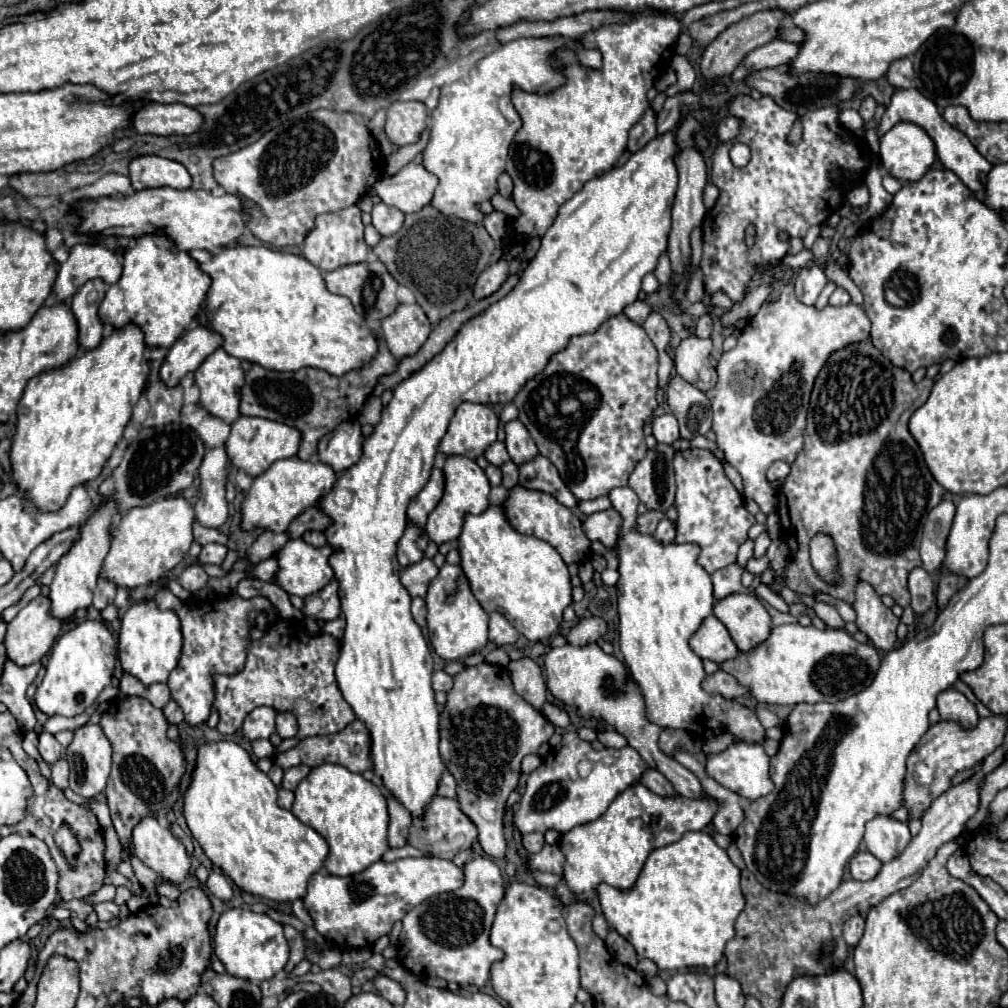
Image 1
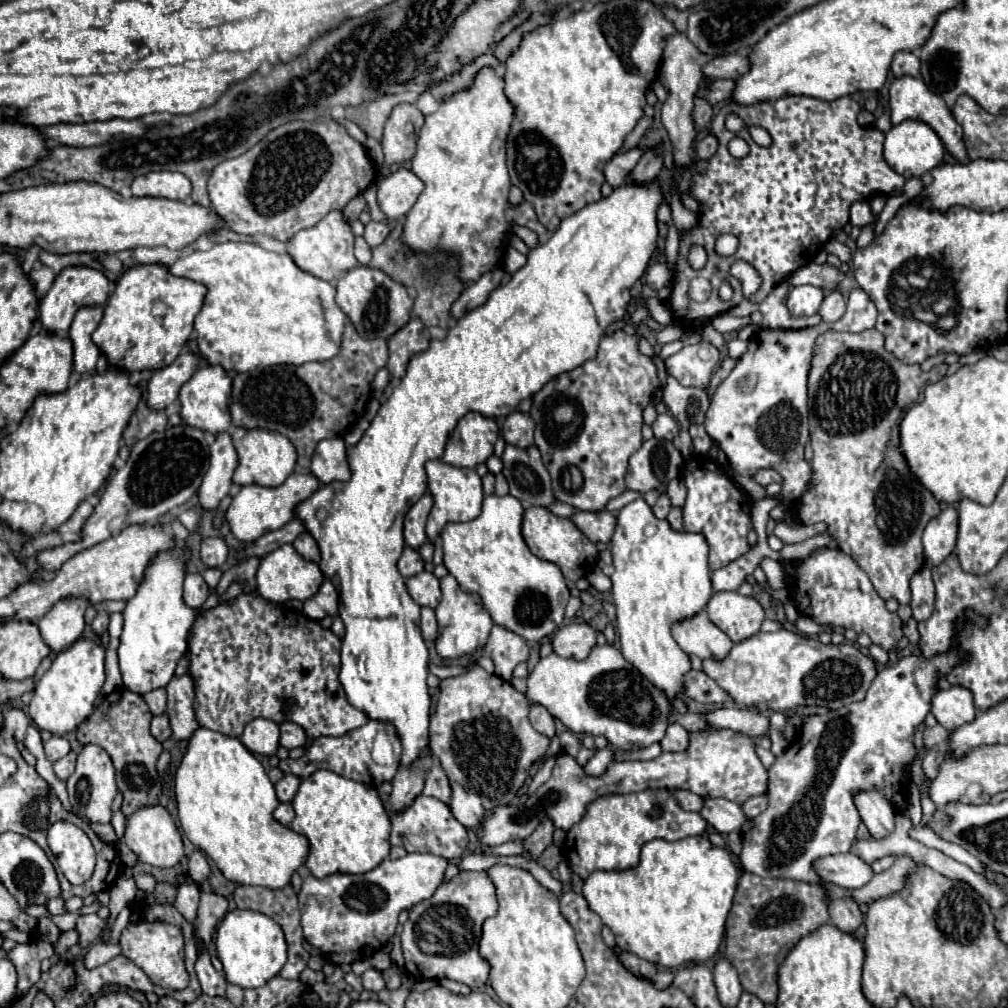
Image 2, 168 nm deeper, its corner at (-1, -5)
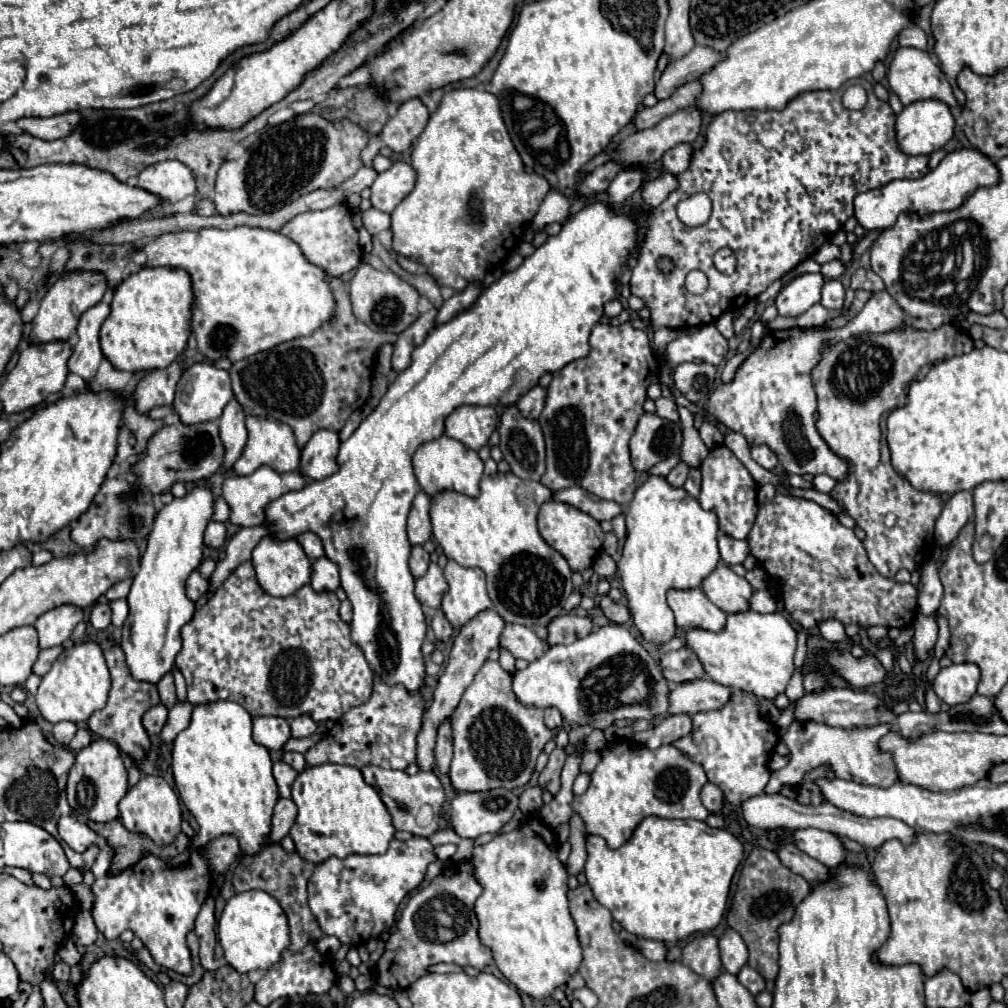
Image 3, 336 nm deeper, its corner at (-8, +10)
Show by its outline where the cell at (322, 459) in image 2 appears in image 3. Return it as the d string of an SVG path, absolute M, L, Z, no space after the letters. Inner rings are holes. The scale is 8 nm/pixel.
M319 430L311 436L309 444L301 450L301 462L299 462L299 474L309 480L323 480L325 476L331 476L337 472L337 448L339 448L339 436L331 430Z

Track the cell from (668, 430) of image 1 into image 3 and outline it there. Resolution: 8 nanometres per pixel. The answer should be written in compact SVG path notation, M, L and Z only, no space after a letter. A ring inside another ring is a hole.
M657 398L655 400L655 406L657 406L657 416L665 418L665 420L671 420L671 422L679 422L679 412L677 412L677 404L671 400L671 398Z

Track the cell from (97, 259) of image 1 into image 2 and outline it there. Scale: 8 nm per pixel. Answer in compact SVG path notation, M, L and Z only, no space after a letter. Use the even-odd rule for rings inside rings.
M66 267L58 273L52 289L46 293L46 297L40 303L40 319L46 331L54 331L58 335L68 335L70 323L74 319L74 313L82 305L104 305L110 293L110 281L108 277L92 267Z

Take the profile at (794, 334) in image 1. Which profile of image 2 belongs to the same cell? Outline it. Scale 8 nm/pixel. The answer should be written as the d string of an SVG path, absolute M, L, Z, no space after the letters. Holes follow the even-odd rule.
M854 289L848 297L848 309L842 319L834 323L820 323L818 327L804 329L758 329L750 341L748 351L736 361L730 375L712 391L710 409L706 413L706 433L726 453L730 467L742 477L754 477L760 469L776 469L782 475L782 497L786 503L794 503L810 485L810 465L804 459L804 447L808 443L808 375L814 357L814 345L818 335L828 329L862 333L874 329L876 307L872 299L862 291Z

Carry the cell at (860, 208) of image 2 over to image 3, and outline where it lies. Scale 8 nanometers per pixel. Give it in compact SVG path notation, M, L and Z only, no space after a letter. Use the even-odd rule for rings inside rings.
M955 150L947 154L941 164L917 180L891 180L889 184L855 196L855 218L865 230L887 230L897 222L901 212L927 216L959 208L977 188L993 186L999 182L995 162L979 150Z

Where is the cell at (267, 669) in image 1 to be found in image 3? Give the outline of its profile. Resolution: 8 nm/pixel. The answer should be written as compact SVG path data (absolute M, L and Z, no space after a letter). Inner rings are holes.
M243 562L239 564L233 574L223 582L223 586L207 600L207 604L197 610L193 614L193 618L181 628L181 638L183 638L183 650L177 654L175 658L175 666L177 670L183 674L185 682L187 682L187 700L195 706L195 704L205 704L205 702L215 702L215 700L231 700L241 704L253 718L255 716L279 716L279 718L297 718L307 714L309 718L313 718L315 722L327 722L327 720L339 720L349 708L363 704L365 700L369 700L371 696L371 688L373 688L373 672L361 652L361 648L357 648L357 644L353 644L351 640L351 628L347 622L343 622L339 618L339 600L335 596L335 592L313 592L313 588L309 584L305 584L303 588L299 588L295 594L285 596L285 598L273 598L269 594L265 594L261 590L261 586L255 580L255 570L251 566L251 562Z

